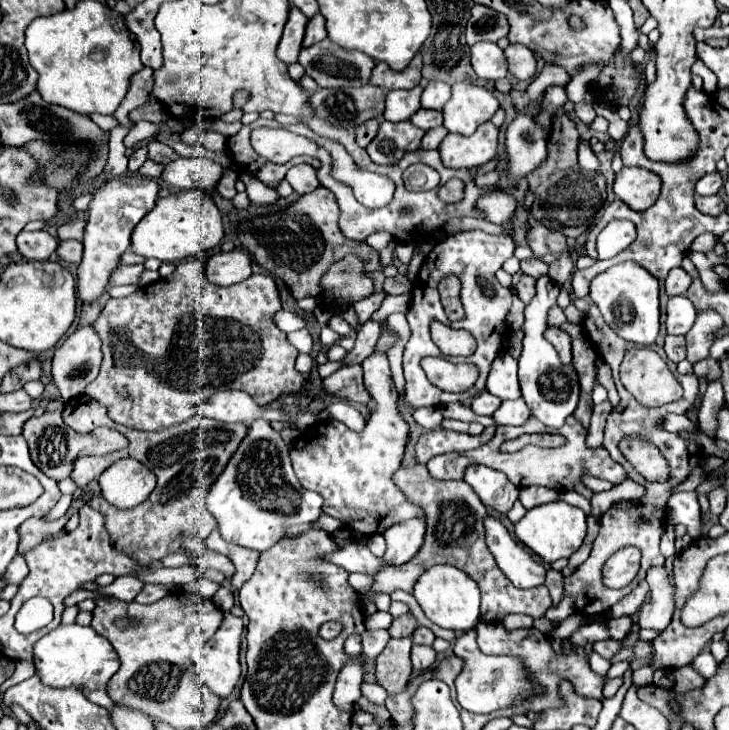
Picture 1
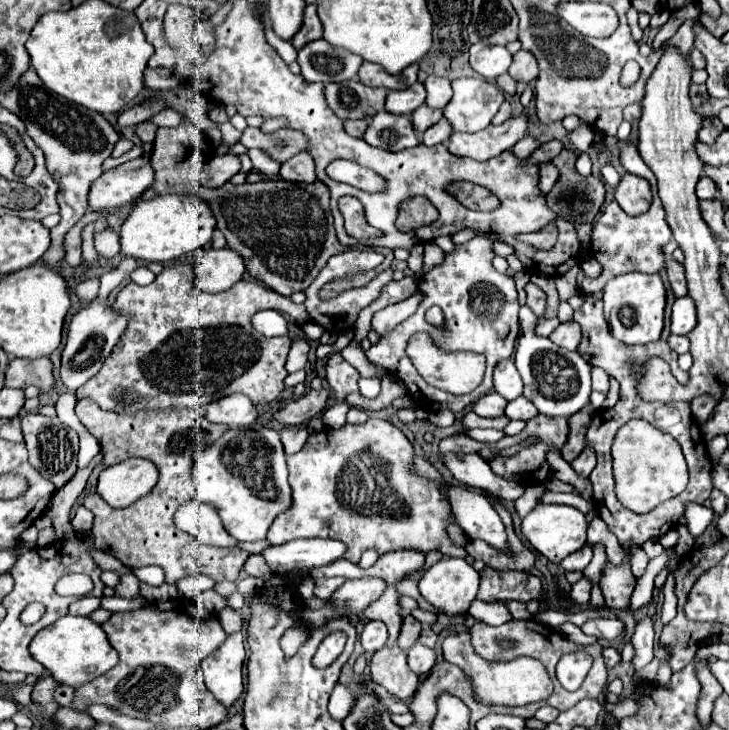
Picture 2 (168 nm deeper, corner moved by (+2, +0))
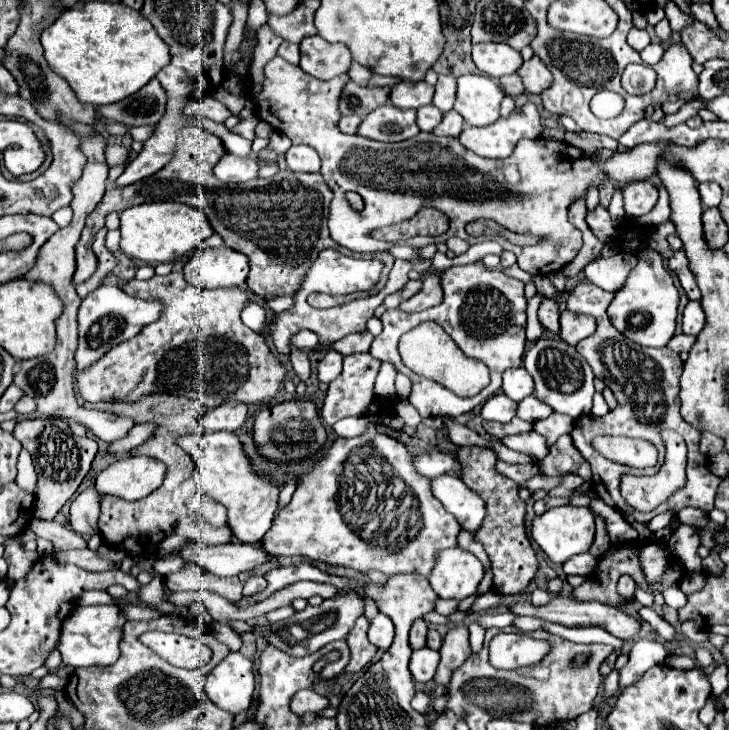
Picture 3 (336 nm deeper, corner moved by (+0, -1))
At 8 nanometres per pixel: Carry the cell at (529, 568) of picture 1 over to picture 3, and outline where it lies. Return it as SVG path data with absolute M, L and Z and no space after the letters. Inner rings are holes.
M457 474L437 476L431 484L435 498L445 506L445 510L457 518L463 530L475 534L485 518L483 500L471 488L467 488Z

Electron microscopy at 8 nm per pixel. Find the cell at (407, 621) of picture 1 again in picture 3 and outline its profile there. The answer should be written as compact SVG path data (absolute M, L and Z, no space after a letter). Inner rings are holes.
M415 620L413 622L413 626L411 626L411 632L409 632L409 644L411 644L411 648L413 650L419 650L419 648L423 648L425 646L425 638L427 638L427 630L429 630L429 626L427 626L427 622L425 620Z

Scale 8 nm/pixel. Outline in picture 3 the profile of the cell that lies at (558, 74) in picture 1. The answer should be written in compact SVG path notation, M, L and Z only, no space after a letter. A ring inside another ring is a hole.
M533 102L515 108L509 118L499 118L491 126L465 128L459 142L483 158L507 158L521 138L539 138L543 124Z

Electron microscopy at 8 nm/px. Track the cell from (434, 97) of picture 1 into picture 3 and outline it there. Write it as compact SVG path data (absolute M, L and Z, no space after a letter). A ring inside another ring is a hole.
M439 76L437 84L435 84L435 96L433 96L433 104L443 110L449 112L453 108L455 102L455 78L453 76Z

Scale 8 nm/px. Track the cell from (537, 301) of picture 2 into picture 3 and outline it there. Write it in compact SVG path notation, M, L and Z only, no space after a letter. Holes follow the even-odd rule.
M543 298L537 314L539 314L541 324L543 324L549 332L553 332L553 334L559 332L559 306L557 306L555 300Z

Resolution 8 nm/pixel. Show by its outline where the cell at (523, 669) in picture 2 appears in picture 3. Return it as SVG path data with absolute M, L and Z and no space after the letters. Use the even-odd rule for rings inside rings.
M453 626L443 638L443 646L441 646L439 654L441 654L441 662L439 662L439 668L435 674L435 682L445 686L445 684L449 684L451 672L455 668L459 668L471 654L469 630L465 626Z

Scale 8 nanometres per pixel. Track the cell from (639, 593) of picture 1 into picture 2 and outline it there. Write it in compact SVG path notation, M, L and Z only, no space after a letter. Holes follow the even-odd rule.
M641 549L641 551L633 551L633 555L629 557L629 561L631 561L631 571L633 571L633 575L635 575L635 577L641 577L641 575L645 573L645 569L647 569L649 557L647 557L647 553Z

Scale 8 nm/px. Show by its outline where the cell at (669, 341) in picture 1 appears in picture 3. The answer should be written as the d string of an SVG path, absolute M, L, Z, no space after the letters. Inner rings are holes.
M675 334L667 346L673 348L673 352L689 352L691 346L695 344L695 336L687 336L687 334Z

